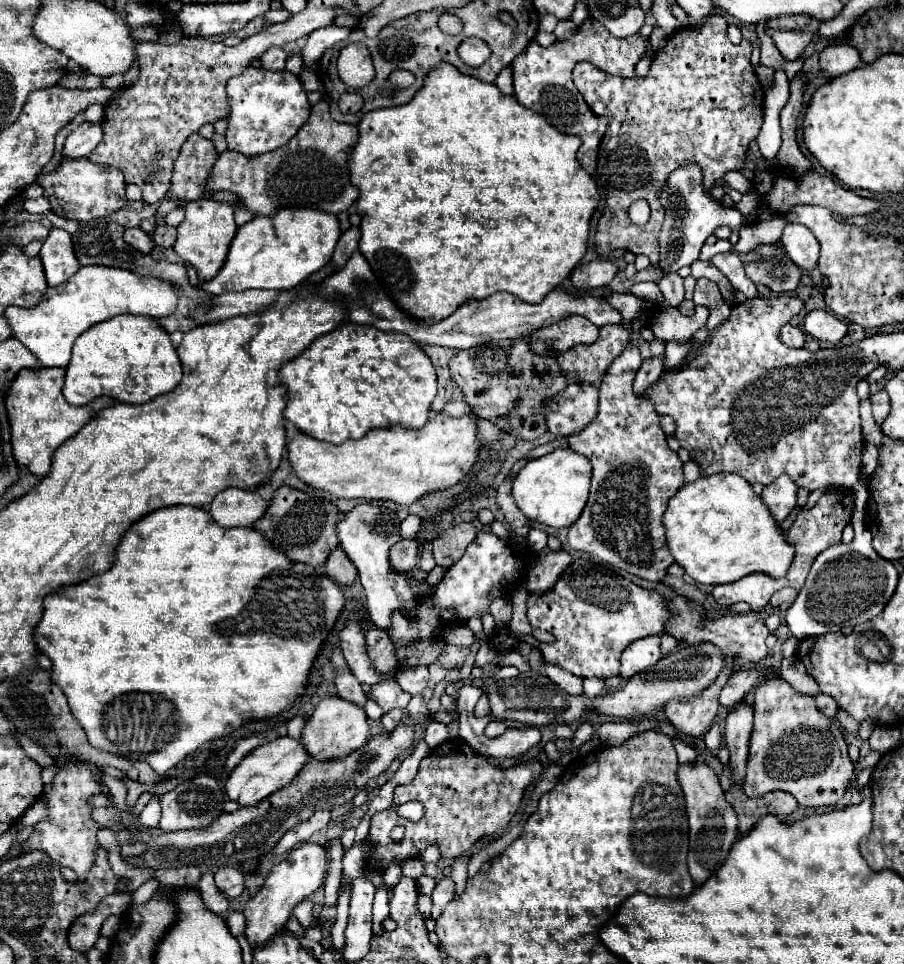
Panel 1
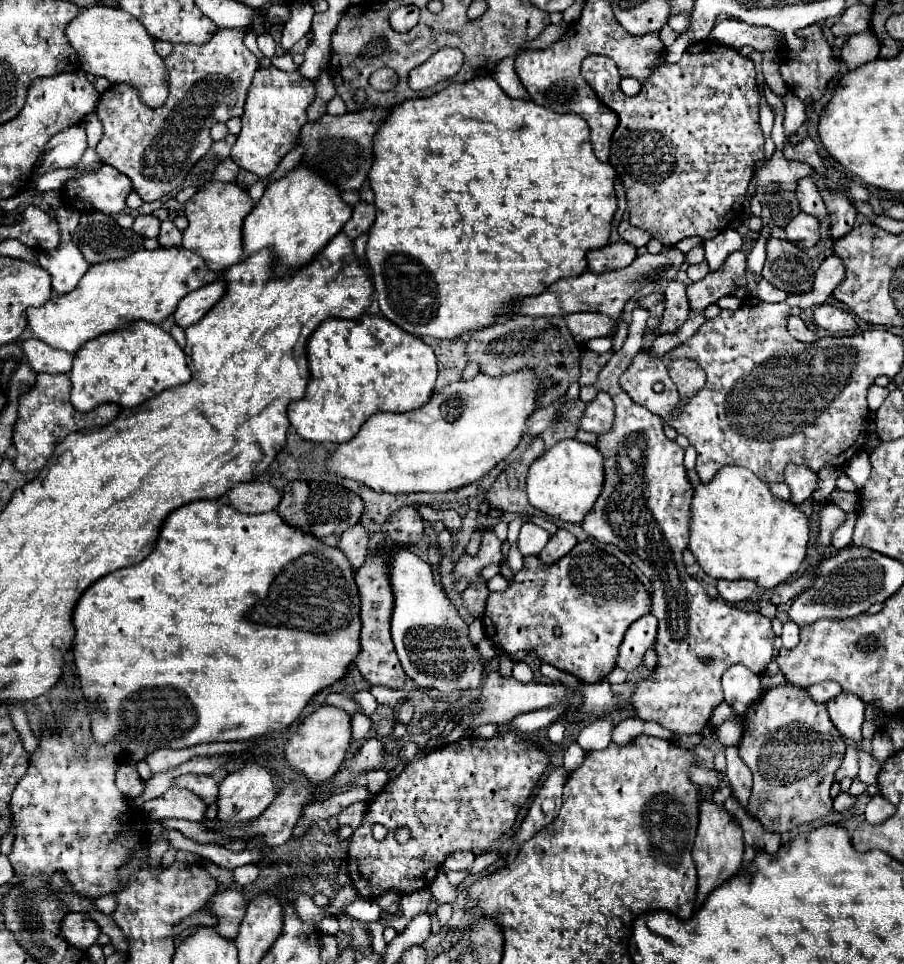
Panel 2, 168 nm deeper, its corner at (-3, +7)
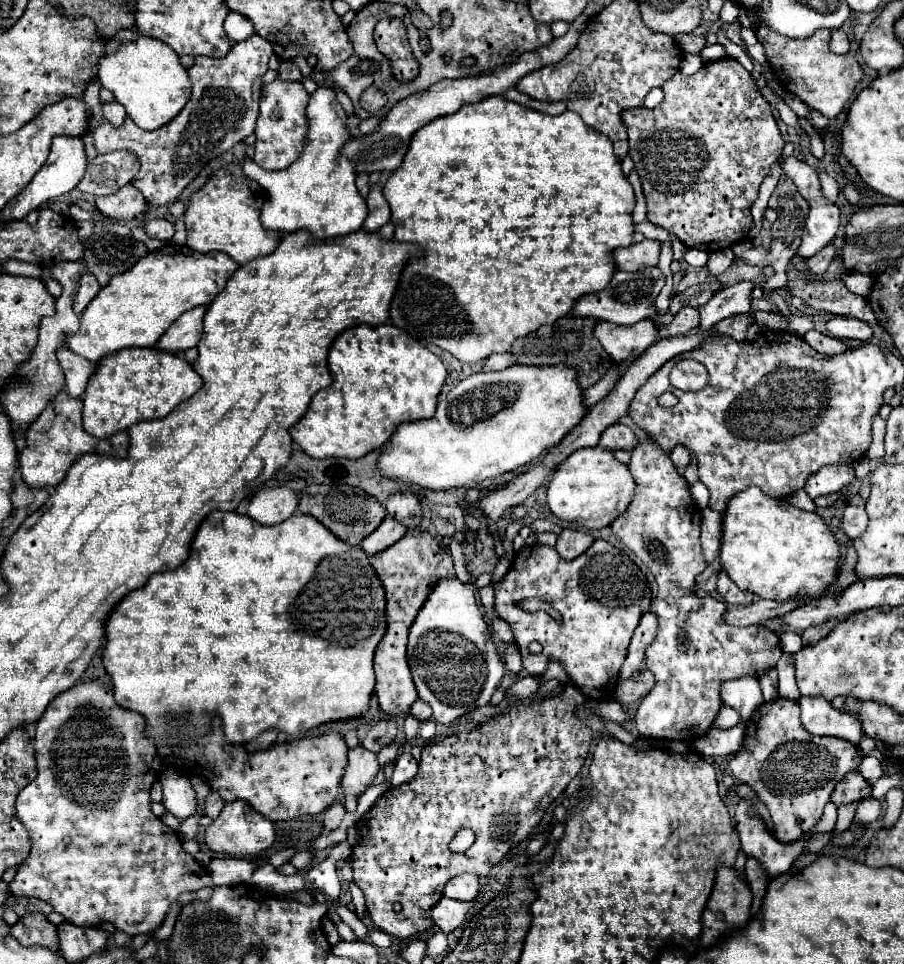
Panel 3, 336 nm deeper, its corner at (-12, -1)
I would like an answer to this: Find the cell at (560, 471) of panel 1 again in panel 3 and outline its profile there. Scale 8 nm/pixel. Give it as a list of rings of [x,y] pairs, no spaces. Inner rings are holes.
[[[602,447],[574,451],[564,463],[558,465],[548,483],[548,507],[564,521],[582,523],[588,529],[602,529],[628,509],[634,495],[634,479],[624,463],[612,451]]]

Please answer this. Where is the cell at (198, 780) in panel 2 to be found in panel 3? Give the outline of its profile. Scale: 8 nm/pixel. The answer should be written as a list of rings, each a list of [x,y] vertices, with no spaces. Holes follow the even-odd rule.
[[[212,791],[212,793],[206,797],[206,815],[208,815],[210,819],[216,819],[222,809],[224,809],[224,799],[220,799],[220,795],[218,795],[216,791]]]

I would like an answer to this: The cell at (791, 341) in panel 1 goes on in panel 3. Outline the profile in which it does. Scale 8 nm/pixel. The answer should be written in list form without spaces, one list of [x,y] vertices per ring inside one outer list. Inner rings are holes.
[[[808,331],[804,335],[804,341],[816,349],[818,353],[824,353],[824,355],[840,355],[844,351],[848,351],[846,343],[836,339],[836,337],[830,337],[830,335],[824,335],[824,333],[818,333],[818,331]]]

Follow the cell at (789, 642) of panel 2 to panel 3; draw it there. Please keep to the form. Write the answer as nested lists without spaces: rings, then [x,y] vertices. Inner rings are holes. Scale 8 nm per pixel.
[[[830,619],[828,623],[824,623],[822,627],[808,627],[808,629],[804,629],[800,635],[802,635],[802,641],[806,643],[806,645],[812,645],[812,643],[816,643],[816,641],[820,641],[832,627],[836,627],[836,623],[840,623],[842,619]]]

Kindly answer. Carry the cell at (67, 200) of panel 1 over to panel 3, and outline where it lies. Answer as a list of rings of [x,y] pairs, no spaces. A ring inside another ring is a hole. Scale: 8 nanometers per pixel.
[[[124,185],[114,195],[98,197],[96,207],[98,207],[98,211],[102,211],[102,215],[106,215],[110,219],[130,221],[130,219],[138,217],[140,213],[144,213],[148,209],[148,203],[146,203],[144,195],[140,195],[140,191],[136,191],[134,185]]]

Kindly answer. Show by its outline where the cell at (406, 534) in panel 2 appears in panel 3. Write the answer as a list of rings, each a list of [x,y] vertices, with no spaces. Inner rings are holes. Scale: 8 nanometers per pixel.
[[[396,493],[390,495],[388,501],[384,503],[388,515],[398,519],[404,527],[418,527],[422,521],[422,511],[420,511],[420,499],[414,497],[412,493]]]

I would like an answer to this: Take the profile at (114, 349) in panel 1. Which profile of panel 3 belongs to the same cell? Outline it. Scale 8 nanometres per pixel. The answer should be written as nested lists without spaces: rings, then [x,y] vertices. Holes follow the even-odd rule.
[[[124,349],[98,363],[96,375],[86,387],[82,427],[94,437],[110,437],[134,423],[166,417],[182,401],[202,387],[200,375],[184,359],[156,349]]]

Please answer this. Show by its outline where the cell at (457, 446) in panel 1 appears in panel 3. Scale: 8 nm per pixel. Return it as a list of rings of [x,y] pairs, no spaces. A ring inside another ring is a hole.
[[[514,365],[504,371],[474,373],[438,399],[436,415],[432,419],[408,421],[396,429],[388,447],[384,447],[378,471],[388,479],[412,483],[422,489],[452,489],[494,479],[530,463],[540,457],[542,451],[558,445],[562,437],[582,421],[586,411],[584,389],[576,385],[576,369],[568,365]]]

